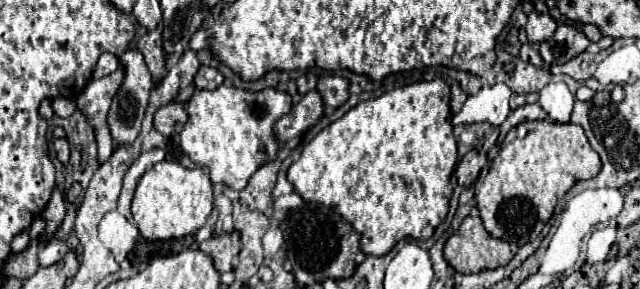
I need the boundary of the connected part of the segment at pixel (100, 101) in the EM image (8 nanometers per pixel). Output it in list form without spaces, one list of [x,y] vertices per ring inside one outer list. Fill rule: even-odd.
[[[118,68],[116,72],[104,76],[104,78],[94,78],[88,82],[84,92],[78,96],[78,108],[88,116],[92,128],[96,130],[96,142],[98,142],[98,158],[100,164],[108,160],[114,152],[114,142],[110,138],[110,130],[106,124],[110,100],[116,94],[124,80],[124,68]]]

